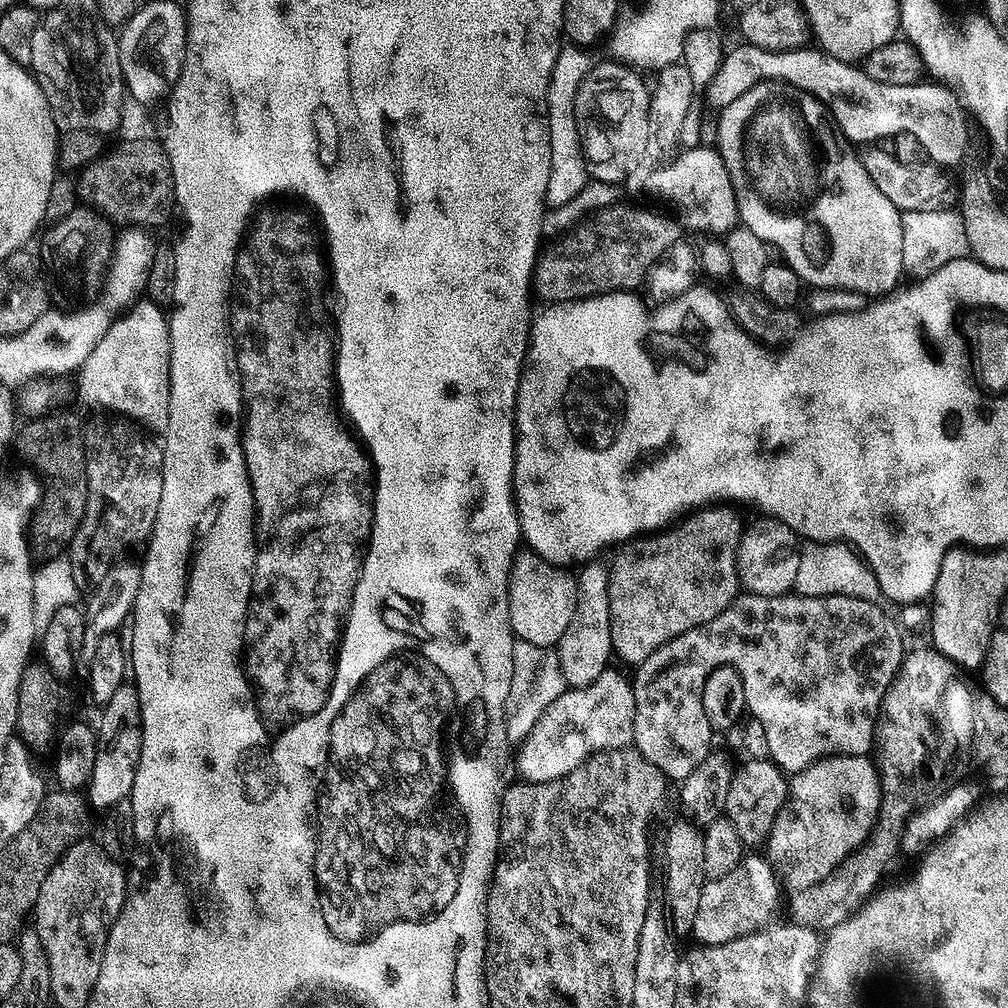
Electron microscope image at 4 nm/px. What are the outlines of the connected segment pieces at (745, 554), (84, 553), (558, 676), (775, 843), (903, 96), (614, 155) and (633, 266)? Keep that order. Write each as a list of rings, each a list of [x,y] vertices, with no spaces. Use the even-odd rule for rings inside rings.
[[[756,518],[752,525],[740,534],[740,545],[736,550],[736,578],[739,587],[753,596],[783,596],[796,586],[798,558],[801,545],[790,526],[781,520]]]
[[[96,414],[85,428],[84,461],[86,462],[86,510],[66,556],[72,561],[73,578],[83,581],[85,576],[89,582],[95,581],[112,569],[113,564],[131,544],[147,541],[152,535],[152,527],[158,518],[158,502],[162,502],[162,474],[164,473],[164,450],[156,444],[151,435],[145,434],[132,420],[117,418],[112,414]]]
[[[517,639],[513,643],[512,649],[514,650],[514,678],[510,678],[510,694],[506,698],[504,707],[504,734],[509,741],[519,742],[534,728],[534,722],[542,716],[546,706],[550,706],[550,702],[554,702],[554,698],[563,694],[566,685],[562,668],[556,657],[555,647],[536,646],[531,642]]]
[[[825,756],[788,780],[788,799],[766,839],[766,859],[789,893],[826,878],[867,839],[879,816],[880,774],[868,756]]]
[[[747,42],[739,43],[734,45],[732,49],[729,47],[725,51],[718,70],[708,83],[706,95],[708,95],[708,104],[713,110],[730,106],[730,102],[734,102],[734,98],[738,98],[738,94],[742,94],[760,80],[785,80],[788,84],[795,85],[796,88],[805,88],[805,90],[811,92],[830,113],[831,119],[843,139],[845,141],[853,140],[853,142],[848,141],[853,145],[874,144],[882,142],[884,138],[885,140],[891,139],[898,133],[910,133],[922,142],[927,159],[945,168],[950,168],[950,165],[958,163],[966,152],[968,124],[964,116],[964,110],[955,95],[957,93],[943,83],[929,82],[930,84],[928,84],[926,80],[912,85],[878,82],[867,74],[863,67],[834,58],[829,52],[816,46],[792,48],[788,52],[771,52],[762,46],[754,46]]]
[[[605,59],[601,64],[593,63],[585,71],[574,98],[574,118],[578,122],[578,134],[591,179],[601,180],[604,184],[616,184],[619,180],[626,179],[639,166],[644,151],[647,150],[648,144],[650,145],[647,126],[650,90],[647,85],[644,86],[644,80],[640,77],[643,75],[635,67],[617,59]]]
[[[612,204],[609,208],[600,208],[597,210],[593,216],[586,215],[576,223],[566,232],[563,233],[559,238],[553,239],[551,241],[552,245],[545,247],[541,251],[540,255],[536,258],[536,266],[532,269],[532,292],[534,293],[535,299],[536,296],[540,300],[544,300],[545,305],[549,304],[561,304],[567,300],[584,300],[587,296],[601,296],[603,292],[626,292],[629,290],[636,290],[647,281],[648,272],[650,269],[656,265],[657,262],[664,257],[664,255],[672,249],[675,244],[681,243],[682,236],[680,236],[680,224],[679,219],[671,220],[668,216],[663,216],[660,212],[655,212],[652,208],[643,208],[640,204]]]

